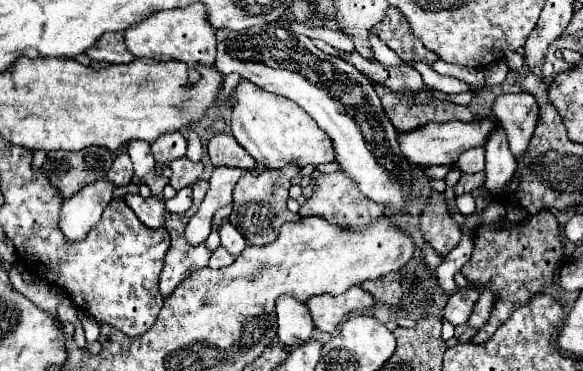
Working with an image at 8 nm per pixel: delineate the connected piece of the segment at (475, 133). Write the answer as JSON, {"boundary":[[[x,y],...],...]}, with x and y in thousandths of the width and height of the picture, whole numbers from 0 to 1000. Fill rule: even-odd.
{"boundary":[[[840,315],[816,321],[813,332],[792,332],[792,326],[772,326],[772,332],[758,332],[758,337],[734,332],[731,342],[720,342],[717,353],[686,358],[683,385],[686,385],[693,423],[703,439],[714,439],[714,445],[779,445],[799,402],[816,396],[816,391],[830,391],[834,364],[840,364],[844,342],[847,342],[847,326]]]}

